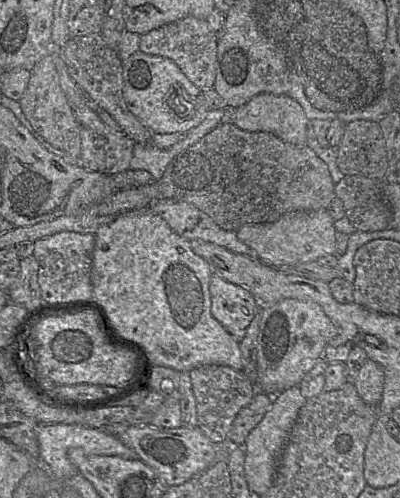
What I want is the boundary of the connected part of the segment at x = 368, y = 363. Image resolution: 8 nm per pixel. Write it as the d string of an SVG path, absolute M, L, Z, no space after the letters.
M368 358L359 370L353 385L365 403L377 406L382 399L384 381L383 368Z

